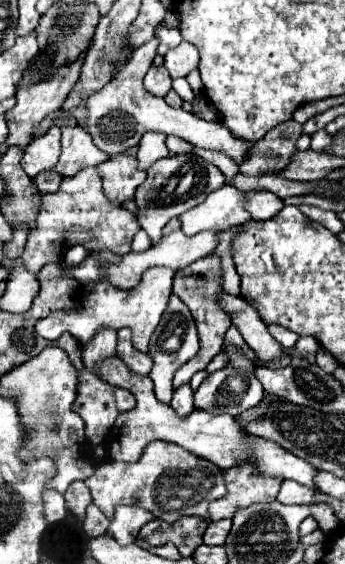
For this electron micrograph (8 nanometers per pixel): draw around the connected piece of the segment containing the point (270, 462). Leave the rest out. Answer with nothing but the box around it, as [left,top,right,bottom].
[100,356,318,490]

